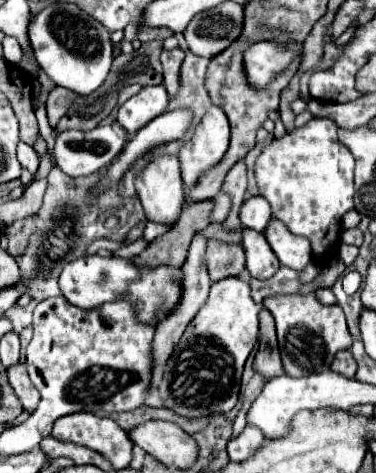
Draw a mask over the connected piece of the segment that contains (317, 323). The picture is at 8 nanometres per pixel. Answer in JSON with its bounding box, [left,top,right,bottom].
[264,294,352,378]

